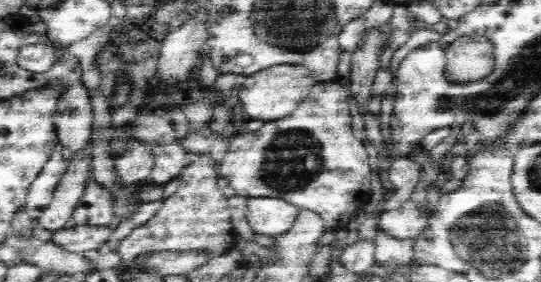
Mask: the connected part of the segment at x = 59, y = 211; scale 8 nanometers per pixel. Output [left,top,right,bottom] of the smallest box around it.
[36,153,91,232]

